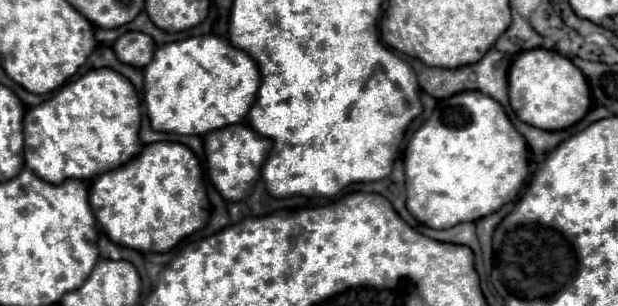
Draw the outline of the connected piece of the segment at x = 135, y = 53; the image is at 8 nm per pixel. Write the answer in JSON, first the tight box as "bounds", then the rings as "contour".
{"bounds":[114,32,156,68],"contour":[[[124,32],[116,42],[114,42],[114,52],[120,62],[130,64],[134,68],[144,68],[150,58],[154,56],[156,44],[152,36],[144,32]]]}

